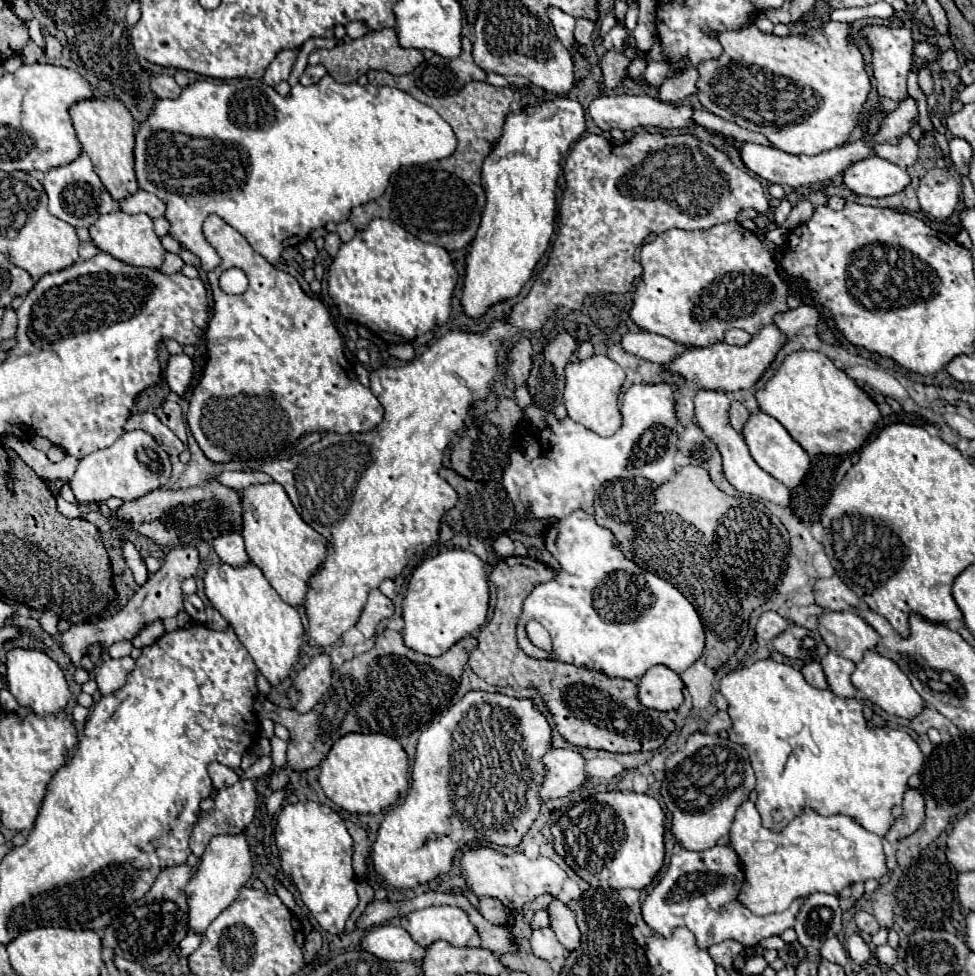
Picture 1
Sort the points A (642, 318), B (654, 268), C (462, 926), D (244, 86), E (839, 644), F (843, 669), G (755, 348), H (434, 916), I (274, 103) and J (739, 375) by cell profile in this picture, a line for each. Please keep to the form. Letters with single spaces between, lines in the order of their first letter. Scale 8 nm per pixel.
A B
C H
D I
E
F
G J

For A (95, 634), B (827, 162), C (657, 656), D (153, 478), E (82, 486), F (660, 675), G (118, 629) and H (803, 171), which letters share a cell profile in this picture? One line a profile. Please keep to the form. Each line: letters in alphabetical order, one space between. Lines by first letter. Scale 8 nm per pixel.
A G
B H
C
D E
F

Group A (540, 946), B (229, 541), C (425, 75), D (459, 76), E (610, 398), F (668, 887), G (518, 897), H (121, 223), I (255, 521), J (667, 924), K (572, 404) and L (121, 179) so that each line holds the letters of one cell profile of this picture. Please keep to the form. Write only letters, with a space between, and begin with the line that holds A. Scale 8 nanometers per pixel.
A
B
C D
E K
F J
G
H
I
L

